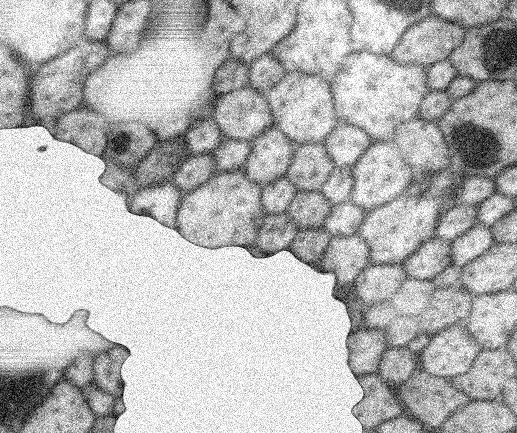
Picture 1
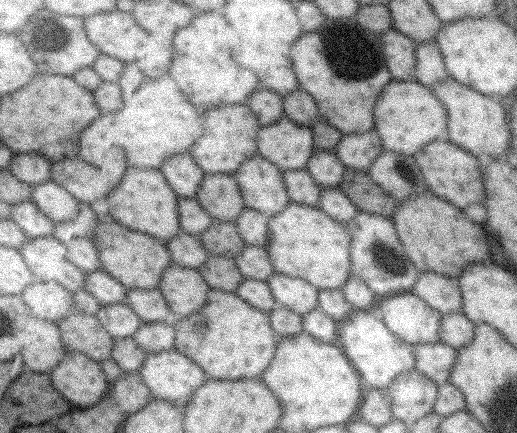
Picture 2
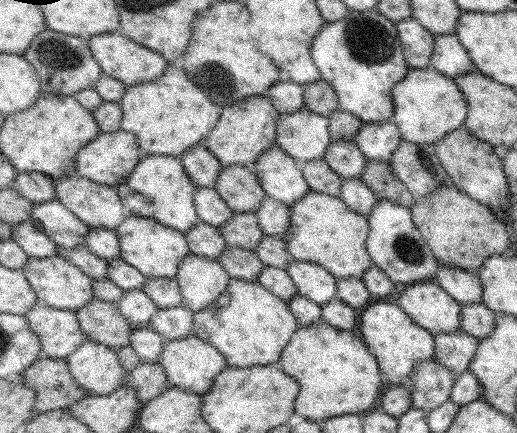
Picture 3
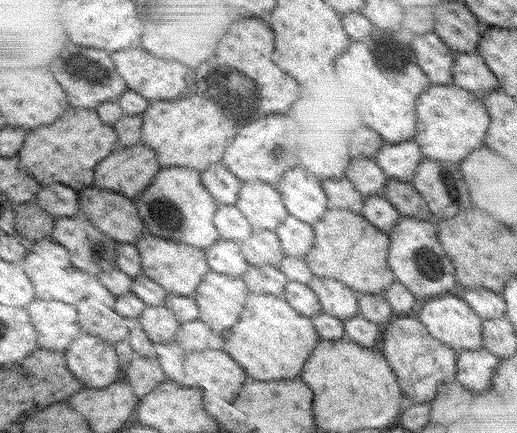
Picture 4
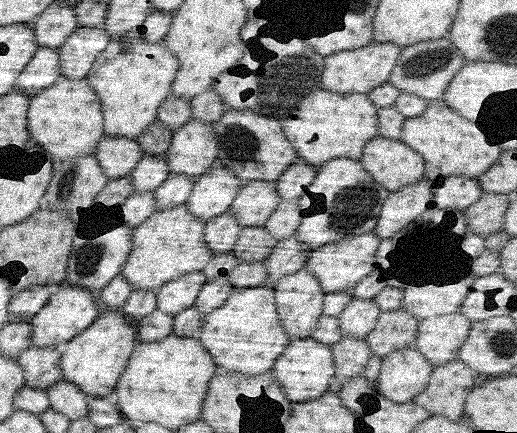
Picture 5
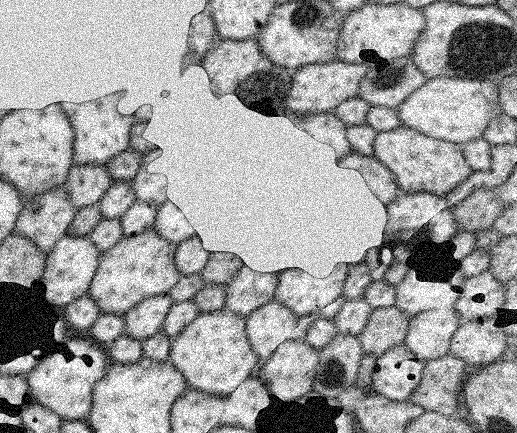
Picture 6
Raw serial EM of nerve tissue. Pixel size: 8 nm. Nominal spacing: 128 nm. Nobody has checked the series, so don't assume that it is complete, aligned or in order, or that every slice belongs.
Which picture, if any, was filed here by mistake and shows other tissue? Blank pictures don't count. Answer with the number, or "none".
none

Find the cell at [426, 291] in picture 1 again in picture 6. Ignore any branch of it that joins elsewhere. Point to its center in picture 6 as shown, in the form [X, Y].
[351, 320]

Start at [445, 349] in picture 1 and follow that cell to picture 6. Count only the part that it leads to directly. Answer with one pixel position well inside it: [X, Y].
[396, 374]

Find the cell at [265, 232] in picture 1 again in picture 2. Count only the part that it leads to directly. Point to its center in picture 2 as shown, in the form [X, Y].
[254, 262]

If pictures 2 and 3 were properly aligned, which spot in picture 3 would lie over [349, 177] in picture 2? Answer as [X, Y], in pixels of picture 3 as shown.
[357, 160]

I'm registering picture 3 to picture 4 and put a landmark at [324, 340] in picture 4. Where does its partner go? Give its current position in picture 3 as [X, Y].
[313, 330]

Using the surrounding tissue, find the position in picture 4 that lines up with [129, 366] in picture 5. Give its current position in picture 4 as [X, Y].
[398, 376]

